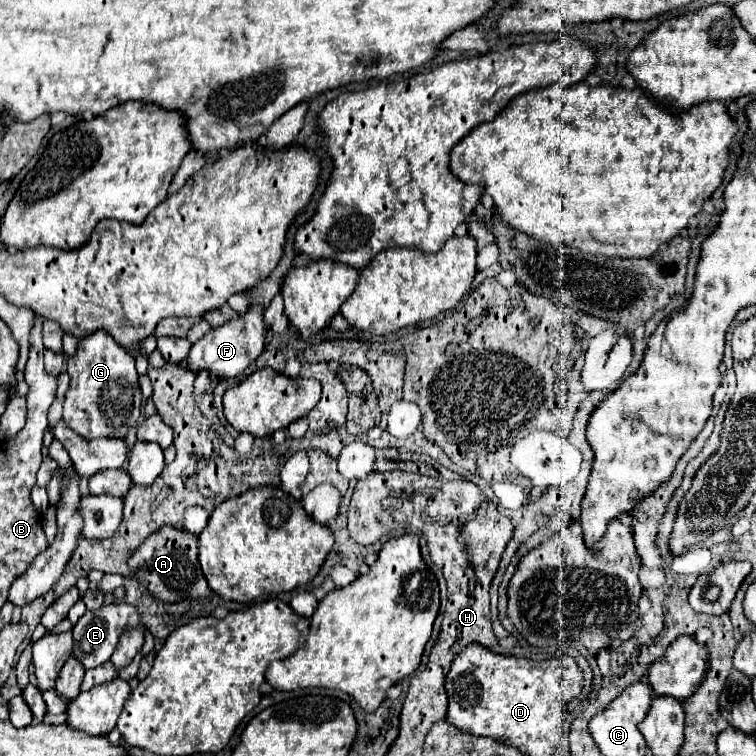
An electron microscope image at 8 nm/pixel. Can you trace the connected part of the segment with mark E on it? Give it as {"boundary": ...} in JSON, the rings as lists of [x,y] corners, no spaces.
{"boundary":[[[107,604],[95,612],[87,612],[75,626],[73,626],[73,656],[85,666],[85,670],[91,670],[95,666],[101,666],[111,660],[111,654],[119,642],[119,636],[125,628],[133,628],[139,624],[139,612],[137,608],[129,604]]]}

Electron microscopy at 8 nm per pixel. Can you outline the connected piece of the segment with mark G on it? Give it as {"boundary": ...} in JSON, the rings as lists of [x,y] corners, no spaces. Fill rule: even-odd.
{"boundary":[[[97,330],[85,340],[79,340],[75,356],[67,360],[67,374],[71,376],[71,384],[63,402],[63,422],[81,438],[125,438],[137,426],[143,396],[135,358],[105,330]]]}

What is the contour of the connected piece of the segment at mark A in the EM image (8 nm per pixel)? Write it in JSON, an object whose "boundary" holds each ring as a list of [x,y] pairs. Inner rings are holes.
{"boundary":[[[161,528],[145,540],[137,552],[129,558],[131,572],[149,592],[167,602],[181,602],[187,598],[207,598],[211,594],[209,584],[203,580],[203,572],[197,560],[197,536],[177,528]]]}

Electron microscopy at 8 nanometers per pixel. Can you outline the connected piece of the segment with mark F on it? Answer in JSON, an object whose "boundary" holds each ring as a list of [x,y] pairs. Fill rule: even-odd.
{"boundary":[[[261,304],[249,306],[249,310],[229,322],[225,322],[219,328],[213,328],[207,332],[197,344],[193,344],[187,364],[191,370],[209,370],[211,374],[217,374],[221,380],[223,378],[235,378],[239,376],[251,362],[259,358],[259,354],[265,350],[265,336],[267,336],[267,326],[263,318],[265,308]]]}

